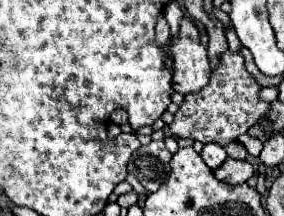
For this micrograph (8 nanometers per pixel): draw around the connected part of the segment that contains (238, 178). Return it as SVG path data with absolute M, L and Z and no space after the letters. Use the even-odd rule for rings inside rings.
M227 158L223 166L215 170L215 178L227 184L243 184L253 176L253 166L247 160L233 160Z

